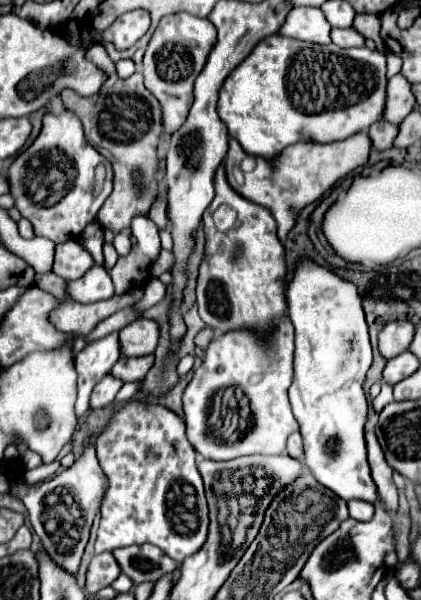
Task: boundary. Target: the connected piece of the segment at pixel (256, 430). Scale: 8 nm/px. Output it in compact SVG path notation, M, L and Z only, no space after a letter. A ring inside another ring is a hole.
M287 316L279 320L279 328L271 332L271 338L253 336L251 330L235 330L215 338L205 350L201 368L195 370L193 380L189 382L183 394L183 418L187 424L187 440L193 448L209 460L231 460L251 454L283 454L289 434L299 430L289 404L287 390L293 382L293 324ZM235 386L249 398L251 404L251 432L233 444L215 442L207 434L207 408L217 390ZM205 430L205 432L201 432Z

